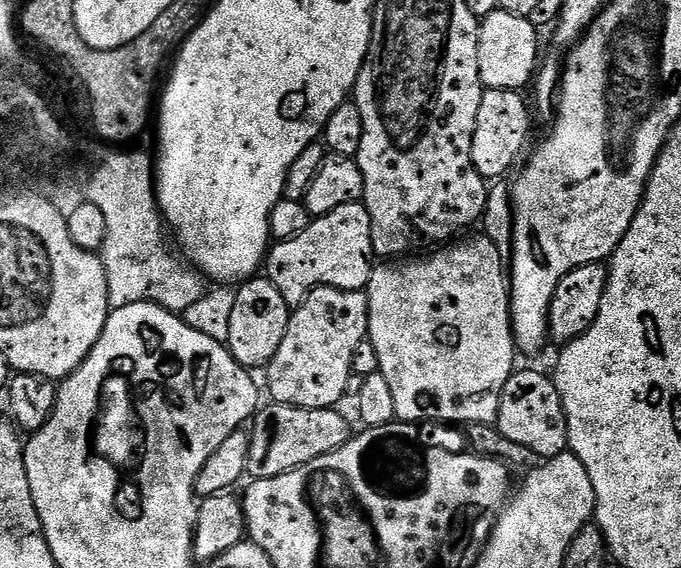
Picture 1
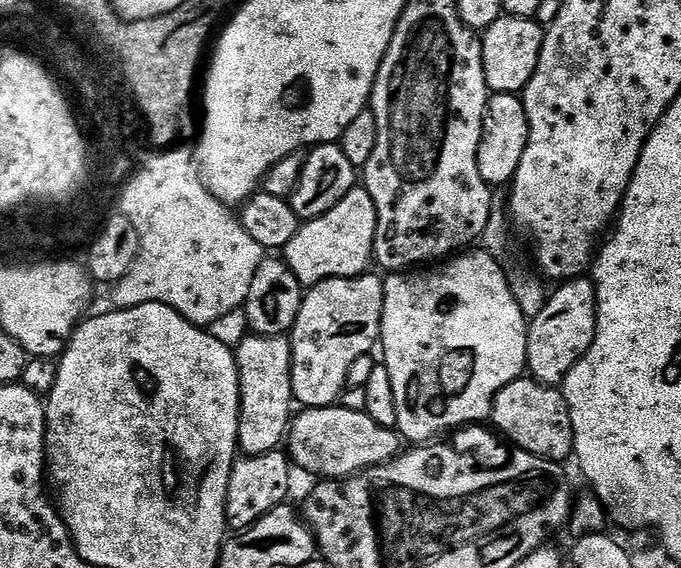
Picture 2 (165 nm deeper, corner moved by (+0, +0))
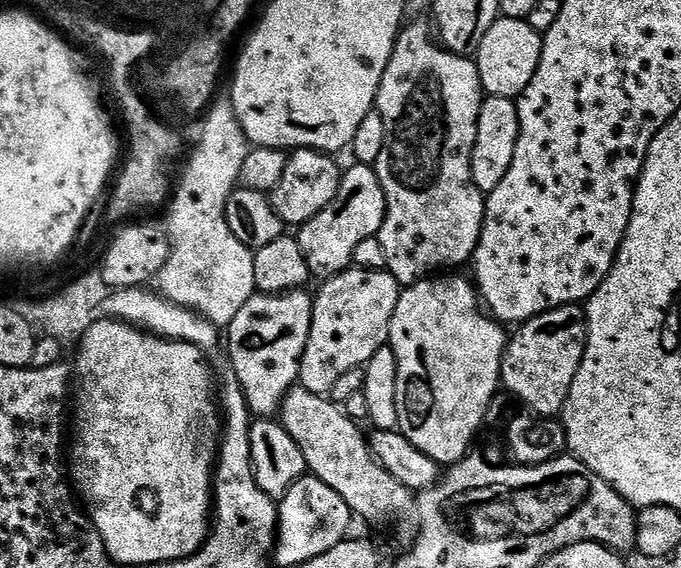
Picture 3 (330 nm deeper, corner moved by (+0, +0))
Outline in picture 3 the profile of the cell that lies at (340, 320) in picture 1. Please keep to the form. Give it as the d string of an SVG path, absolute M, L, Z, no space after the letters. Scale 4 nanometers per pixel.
M349 266L346 271L337 276L327 277L320 288L320 293L315 293L312 302L312 325L310 338L306 342L306 350L302 354L300 363L299 387L310 390L310 394L328 396L334 390L334 382L342 378L349 370L363 368L388 344L390 322L394 322L394 310L398 310L398 298L402 285L386 270L375 272L372 268L356 268Z

